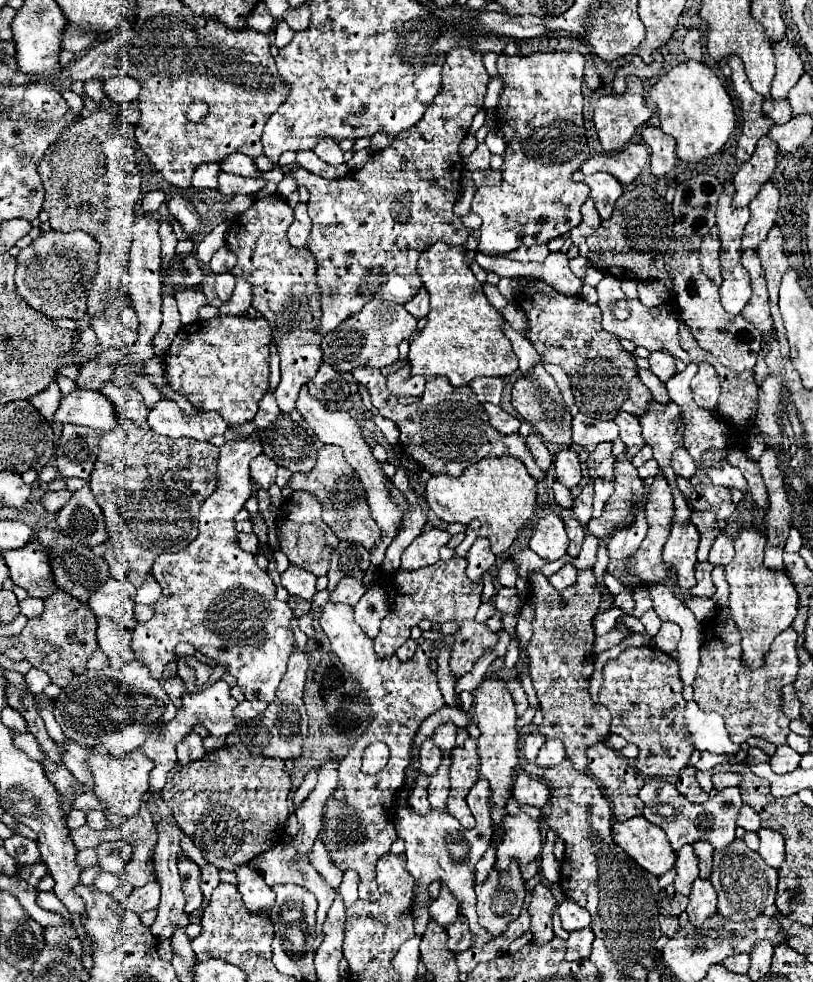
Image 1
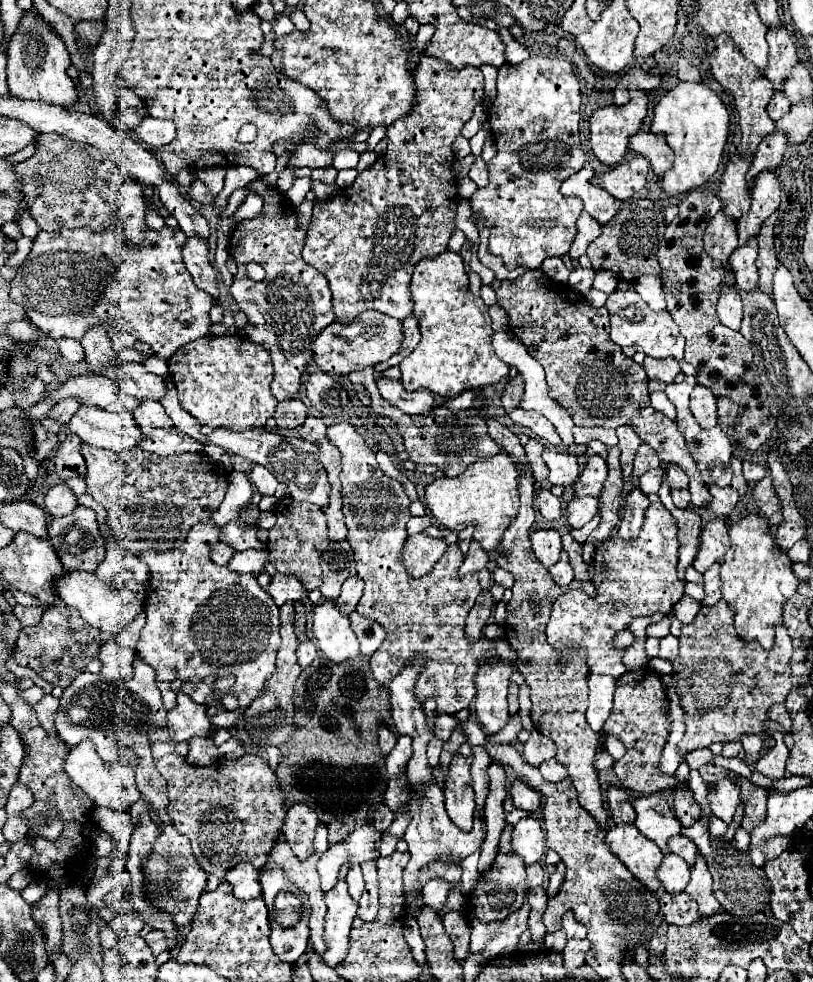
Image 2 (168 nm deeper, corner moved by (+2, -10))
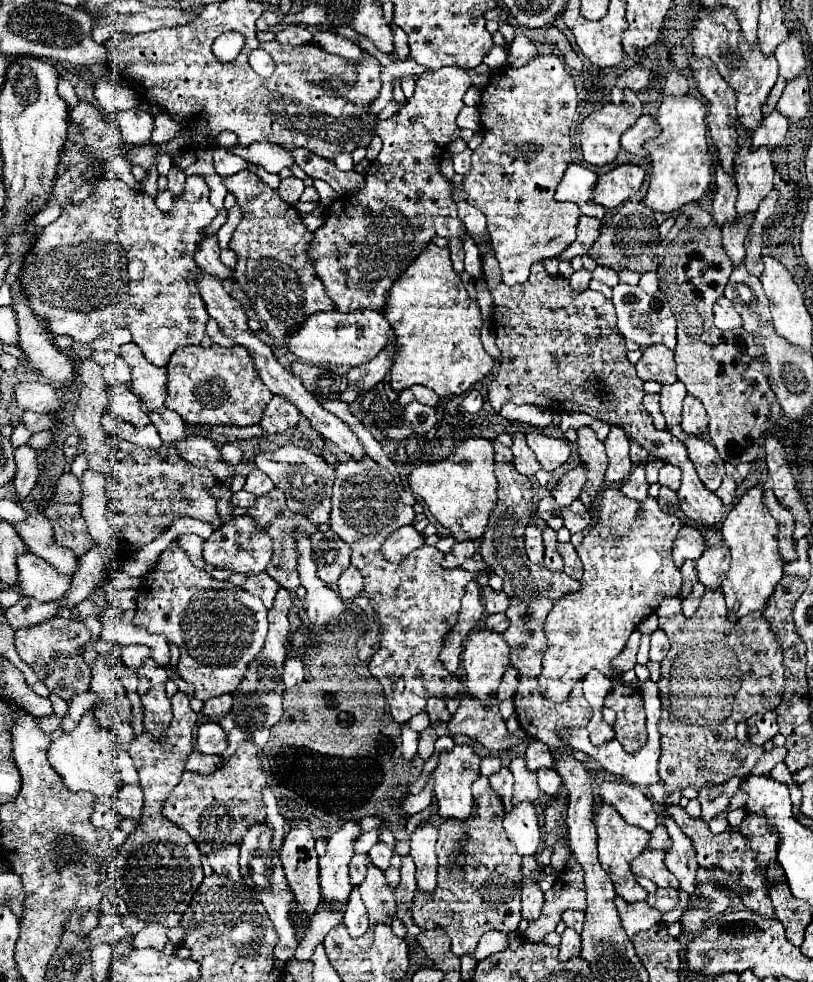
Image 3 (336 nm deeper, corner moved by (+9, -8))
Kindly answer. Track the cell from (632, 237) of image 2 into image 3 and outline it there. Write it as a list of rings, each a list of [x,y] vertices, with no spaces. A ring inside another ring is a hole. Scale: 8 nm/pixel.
[[[624,202],[614,216],[610,216],[600,230],[598,240],[590,246],[588,256],[602,266],[608,266],[616,272],[632,270],[632,272],[650,272],[658,266],[656,246],[660,242],[658,224],[654,220],[654,212],[644,202]]]

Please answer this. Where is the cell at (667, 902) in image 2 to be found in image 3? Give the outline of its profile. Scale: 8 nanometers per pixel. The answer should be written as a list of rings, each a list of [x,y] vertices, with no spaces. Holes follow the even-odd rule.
[[[658,888],[654,894],[648,894],[648,904],[656,910],[660,910],[662,914],[678,908],[680,900],[678,900],[678,890],[674,888]]]

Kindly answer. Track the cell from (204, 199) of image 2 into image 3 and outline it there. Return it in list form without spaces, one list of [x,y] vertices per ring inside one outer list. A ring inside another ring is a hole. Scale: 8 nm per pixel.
[[[172,168],[172,170],[168,172],[168,188],[170,188],[170,192],[172,192],[174,196],[182,194],[182,190],[184,190],[184,180],[186,180],[186,176],[184,176],[184,172],[182,172],[180,168]]]

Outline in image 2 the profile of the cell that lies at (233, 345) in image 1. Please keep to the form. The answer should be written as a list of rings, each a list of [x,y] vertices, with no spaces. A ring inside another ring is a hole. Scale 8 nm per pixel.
[[[203,336],[181,346],[169,358],[169,372],[179,392],[179,404],[207,430],[247,430],[265,426],[277,400],[271,394],[273,364],[269,352],[241,336]]]

